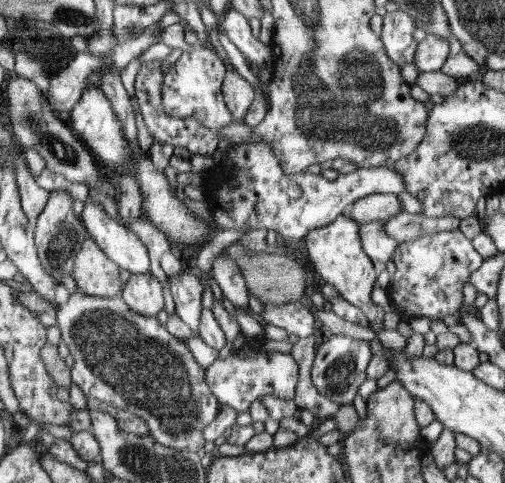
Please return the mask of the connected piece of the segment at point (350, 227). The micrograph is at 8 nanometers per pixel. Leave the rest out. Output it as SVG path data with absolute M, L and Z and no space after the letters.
M341 214L331 223L312 229L306 236L303 251L308 253L309 261L313 262L317 273L329 285L333 285L343 299L358 307L367 316L370 333L382 331L385 310L371 300L371 291L376 280L375 267L372 259L363 252L359 223L345 214Z

